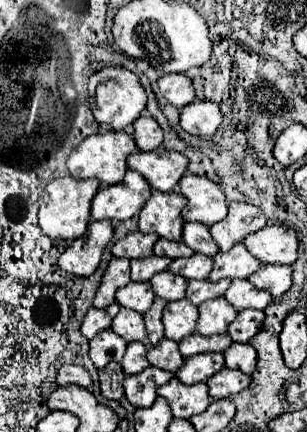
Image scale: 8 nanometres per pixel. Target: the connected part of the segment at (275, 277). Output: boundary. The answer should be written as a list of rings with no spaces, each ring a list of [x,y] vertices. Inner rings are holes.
[[[261,265],[249,281],[259,289],[269,291],[273,297],[279,297],[291,287],[291,271],[291,265]]]

